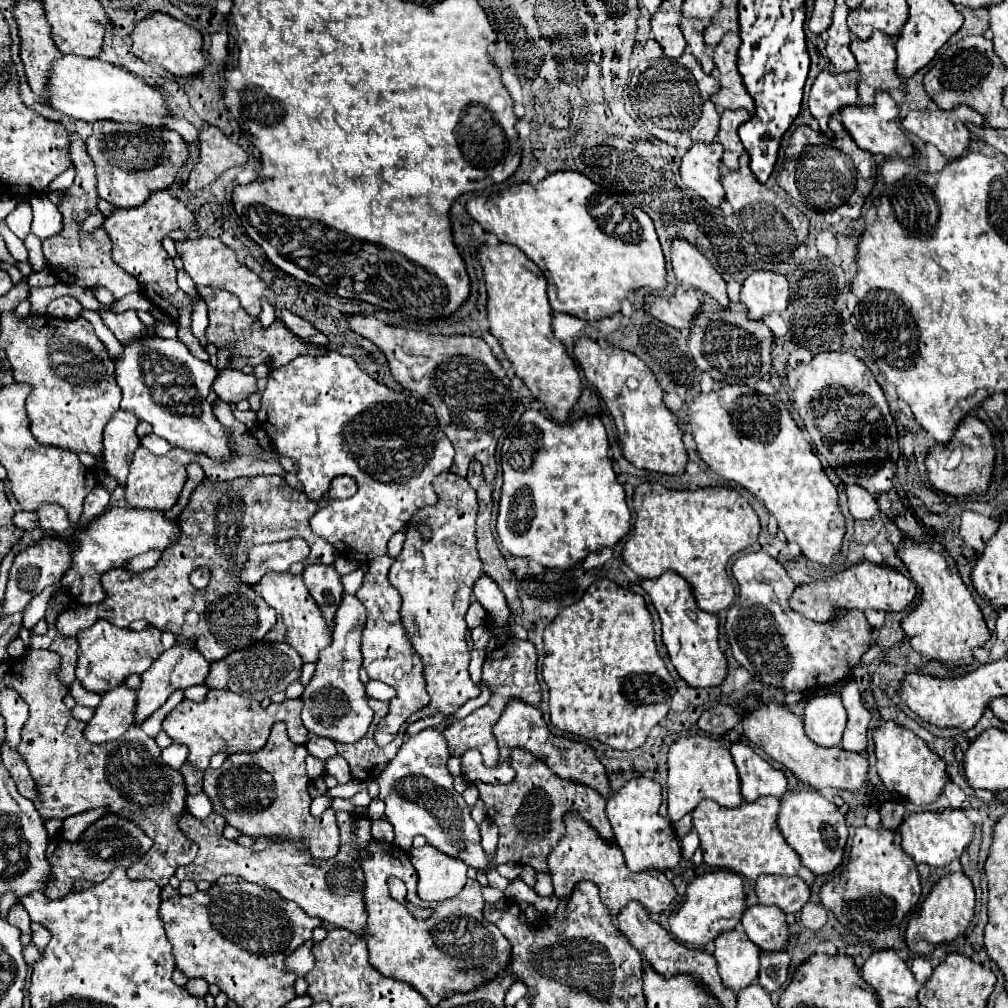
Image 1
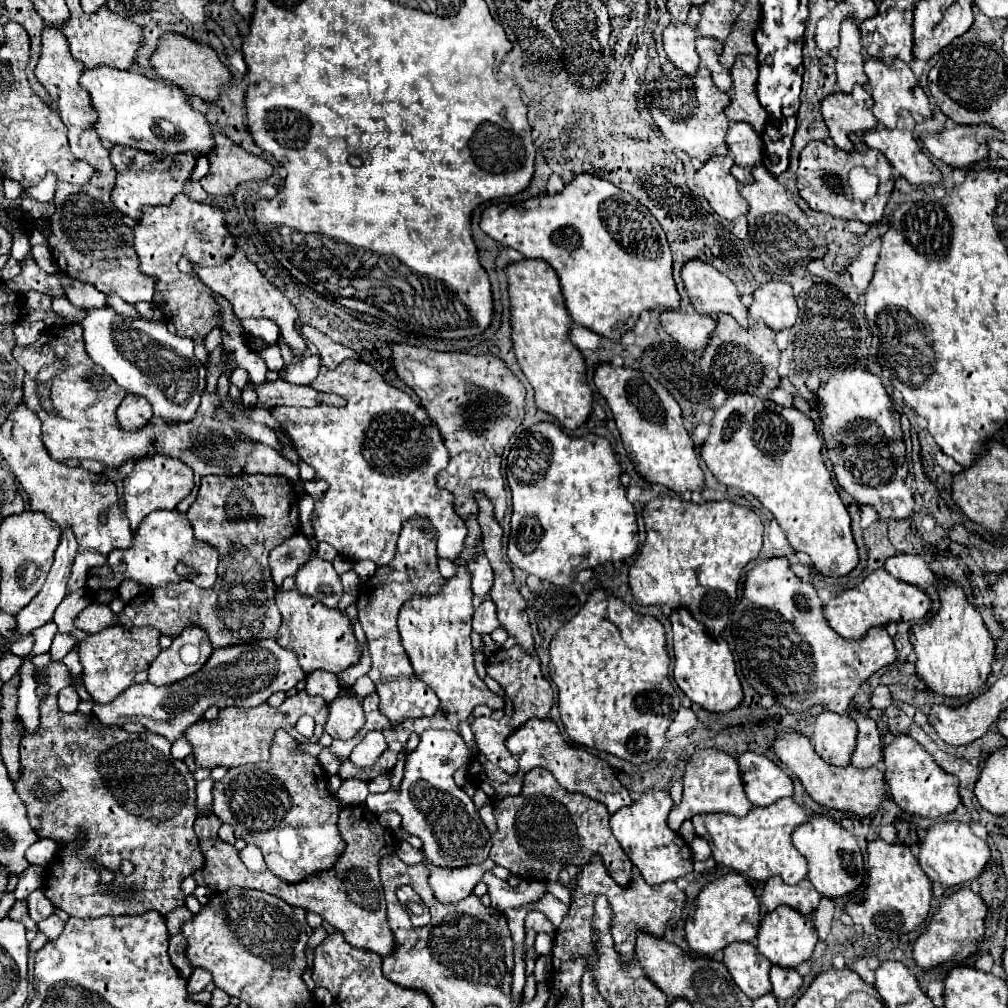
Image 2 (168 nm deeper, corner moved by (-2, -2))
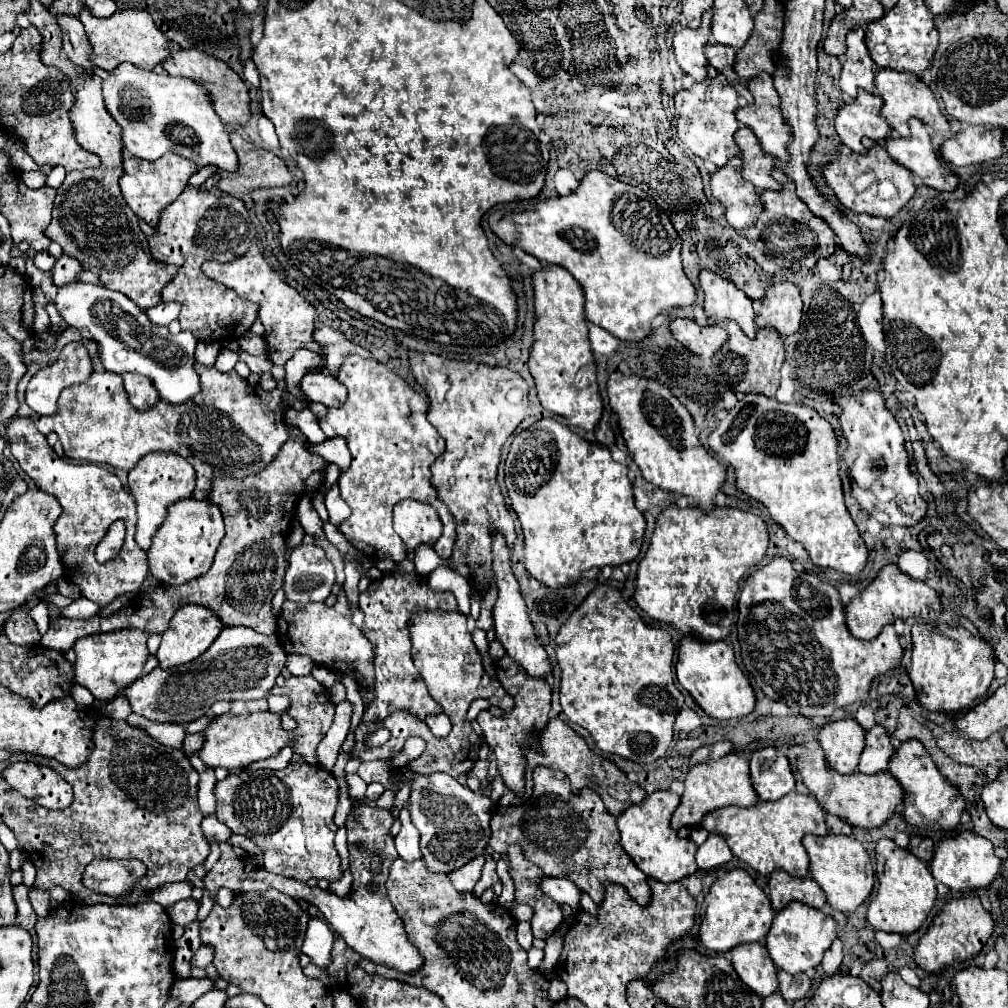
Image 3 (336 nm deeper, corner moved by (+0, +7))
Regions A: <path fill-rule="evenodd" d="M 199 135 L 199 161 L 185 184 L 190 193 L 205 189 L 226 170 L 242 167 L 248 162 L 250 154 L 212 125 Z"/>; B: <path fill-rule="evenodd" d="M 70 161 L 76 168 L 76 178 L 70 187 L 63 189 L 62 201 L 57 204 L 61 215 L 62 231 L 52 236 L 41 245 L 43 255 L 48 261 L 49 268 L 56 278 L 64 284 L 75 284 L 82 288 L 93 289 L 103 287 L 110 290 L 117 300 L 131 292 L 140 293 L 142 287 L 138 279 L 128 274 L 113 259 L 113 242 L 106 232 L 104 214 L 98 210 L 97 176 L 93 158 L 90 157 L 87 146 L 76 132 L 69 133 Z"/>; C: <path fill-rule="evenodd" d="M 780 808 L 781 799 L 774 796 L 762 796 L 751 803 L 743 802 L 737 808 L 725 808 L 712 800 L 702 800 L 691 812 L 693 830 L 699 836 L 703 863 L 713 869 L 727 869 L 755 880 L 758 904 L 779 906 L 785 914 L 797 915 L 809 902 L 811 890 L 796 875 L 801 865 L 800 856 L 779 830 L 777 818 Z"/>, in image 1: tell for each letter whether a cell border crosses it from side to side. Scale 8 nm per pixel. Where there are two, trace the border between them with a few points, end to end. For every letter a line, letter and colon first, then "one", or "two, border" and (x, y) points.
A: one
B: one
C: two, border (796, 875), (762, 874), (756, 881)

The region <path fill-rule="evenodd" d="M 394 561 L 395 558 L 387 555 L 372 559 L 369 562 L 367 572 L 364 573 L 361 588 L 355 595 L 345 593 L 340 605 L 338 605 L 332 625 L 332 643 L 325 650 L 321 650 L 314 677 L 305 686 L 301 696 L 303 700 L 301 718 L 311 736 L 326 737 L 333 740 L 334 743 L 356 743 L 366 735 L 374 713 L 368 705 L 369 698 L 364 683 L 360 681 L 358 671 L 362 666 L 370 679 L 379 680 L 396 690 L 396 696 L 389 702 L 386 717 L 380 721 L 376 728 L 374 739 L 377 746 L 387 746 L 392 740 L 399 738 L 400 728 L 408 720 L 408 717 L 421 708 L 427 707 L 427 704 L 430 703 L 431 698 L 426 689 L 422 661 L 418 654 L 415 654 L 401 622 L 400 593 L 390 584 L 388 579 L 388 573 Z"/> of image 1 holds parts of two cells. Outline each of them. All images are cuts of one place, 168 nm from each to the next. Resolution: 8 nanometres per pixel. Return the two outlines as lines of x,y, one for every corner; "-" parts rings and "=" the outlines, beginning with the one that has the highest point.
387,555
372,559
367,572
364,573
361,588
355,593
356,598
361,600
365,607
367,617
361,643
363,667
370,679
379,680
396,690
396,696
389,702
386,717
380,721
374,734
377,746
381,747
399,738
400,728
408,717
421,708
427,707
431,700
426,689
422,661
418,654
415,654
401,622
400,593
388,579
394,561
395,558
=
345,593
333,620
332,643
321,650
314,677
301,696
301,718
311,736
326,737
334,743
356,743
368,732
374,713
358,673
363,666
361,643
366,620
362,601

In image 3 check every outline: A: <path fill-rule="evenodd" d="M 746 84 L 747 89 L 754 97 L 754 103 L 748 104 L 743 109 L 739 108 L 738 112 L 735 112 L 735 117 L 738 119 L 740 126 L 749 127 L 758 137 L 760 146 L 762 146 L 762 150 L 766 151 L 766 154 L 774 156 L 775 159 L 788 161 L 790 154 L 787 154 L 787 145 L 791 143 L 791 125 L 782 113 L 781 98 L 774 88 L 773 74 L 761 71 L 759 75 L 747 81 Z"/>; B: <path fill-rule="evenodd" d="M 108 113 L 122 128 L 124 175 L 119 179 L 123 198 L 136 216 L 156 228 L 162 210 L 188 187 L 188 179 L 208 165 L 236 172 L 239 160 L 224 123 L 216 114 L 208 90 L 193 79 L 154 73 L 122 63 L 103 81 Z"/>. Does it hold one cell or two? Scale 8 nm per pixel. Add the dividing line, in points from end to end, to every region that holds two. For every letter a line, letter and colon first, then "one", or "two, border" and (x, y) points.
A: one
B: two, border (126, 154), (153, 161), (164, 153), (171, 151), (183, 155), (199, 167)

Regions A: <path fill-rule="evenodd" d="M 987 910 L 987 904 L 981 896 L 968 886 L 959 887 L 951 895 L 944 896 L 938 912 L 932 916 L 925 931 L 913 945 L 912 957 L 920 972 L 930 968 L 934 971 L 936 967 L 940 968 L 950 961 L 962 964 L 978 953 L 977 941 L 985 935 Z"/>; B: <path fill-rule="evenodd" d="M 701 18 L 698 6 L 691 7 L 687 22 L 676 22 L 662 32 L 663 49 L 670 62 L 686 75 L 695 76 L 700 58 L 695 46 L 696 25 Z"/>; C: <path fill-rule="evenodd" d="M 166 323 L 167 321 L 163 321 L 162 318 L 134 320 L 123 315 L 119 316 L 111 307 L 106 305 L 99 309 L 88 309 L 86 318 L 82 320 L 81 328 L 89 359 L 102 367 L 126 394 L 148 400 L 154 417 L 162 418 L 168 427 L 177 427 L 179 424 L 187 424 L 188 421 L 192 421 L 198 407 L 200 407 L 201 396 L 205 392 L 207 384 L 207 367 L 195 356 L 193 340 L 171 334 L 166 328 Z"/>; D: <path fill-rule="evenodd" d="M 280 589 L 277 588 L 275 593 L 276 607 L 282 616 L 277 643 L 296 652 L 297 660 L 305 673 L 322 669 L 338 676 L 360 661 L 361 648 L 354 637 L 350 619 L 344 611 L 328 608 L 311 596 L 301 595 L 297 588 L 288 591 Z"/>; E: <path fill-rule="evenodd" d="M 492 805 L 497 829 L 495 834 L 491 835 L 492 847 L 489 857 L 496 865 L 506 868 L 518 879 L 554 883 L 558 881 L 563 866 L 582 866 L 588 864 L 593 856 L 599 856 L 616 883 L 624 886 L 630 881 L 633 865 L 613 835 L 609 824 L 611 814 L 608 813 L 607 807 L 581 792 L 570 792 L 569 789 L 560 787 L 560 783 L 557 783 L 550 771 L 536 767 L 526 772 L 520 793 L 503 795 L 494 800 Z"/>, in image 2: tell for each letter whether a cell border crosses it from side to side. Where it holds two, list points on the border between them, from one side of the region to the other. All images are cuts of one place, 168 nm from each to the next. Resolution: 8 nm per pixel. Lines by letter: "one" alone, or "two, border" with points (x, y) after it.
A: one
B: one
C: one
D: one
E: one

